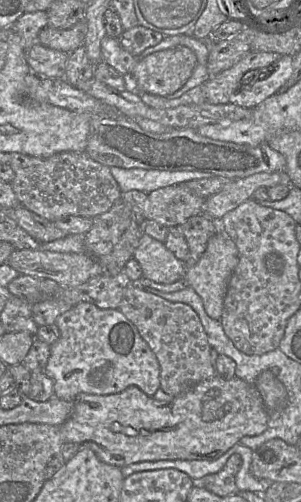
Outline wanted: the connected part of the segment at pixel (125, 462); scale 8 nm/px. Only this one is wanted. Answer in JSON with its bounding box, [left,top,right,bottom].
[61,375,270,468]

